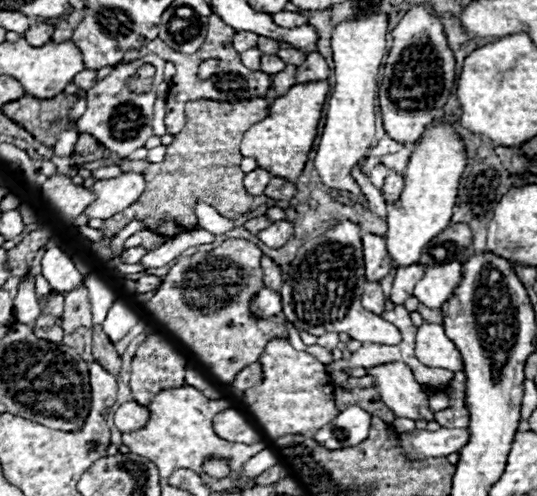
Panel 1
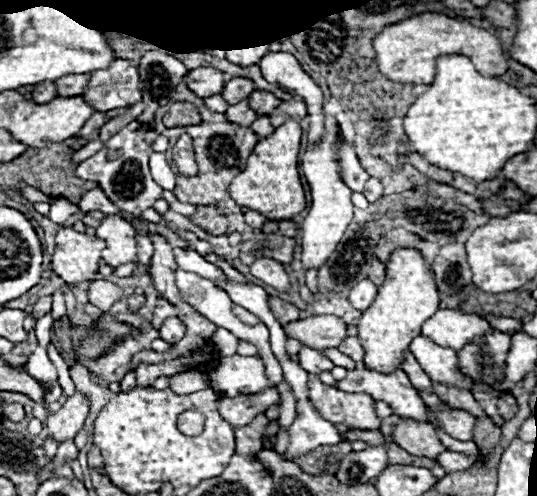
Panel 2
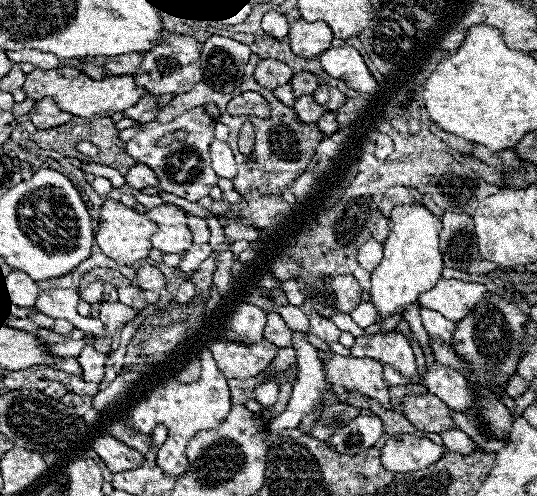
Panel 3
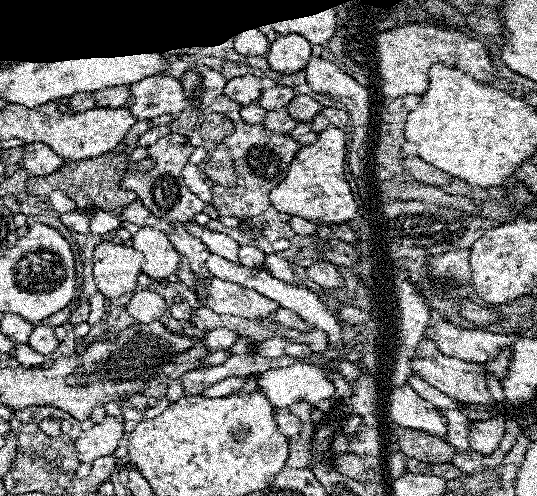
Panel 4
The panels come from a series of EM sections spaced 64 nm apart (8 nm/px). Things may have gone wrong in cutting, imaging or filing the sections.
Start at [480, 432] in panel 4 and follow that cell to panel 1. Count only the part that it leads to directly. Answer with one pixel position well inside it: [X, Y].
[434, 350]

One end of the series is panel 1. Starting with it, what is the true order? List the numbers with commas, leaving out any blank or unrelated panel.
1, 3, 2, 4

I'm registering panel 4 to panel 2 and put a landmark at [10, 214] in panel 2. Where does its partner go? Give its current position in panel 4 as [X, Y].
[47, 229]

